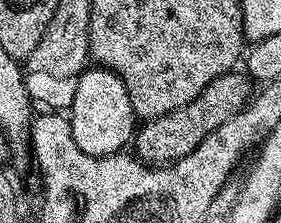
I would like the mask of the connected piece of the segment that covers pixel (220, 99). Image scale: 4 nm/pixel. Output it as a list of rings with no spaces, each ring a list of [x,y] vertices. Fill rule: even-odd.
[[[231,72],[212,80],[212,84],[208,84],[208,88],[204,88],[204,92],[196,96],[196,100],[188,100],[188,104],[159,118],[143,121],[132,139],[133,153],[147,164],[179,162],[181,158],[188,156],[188,152],[198,147],[204,136],[220,128],[224,120],[243,110],[252,94],[250,86],[252,87],[251,79],[242,72]]]

